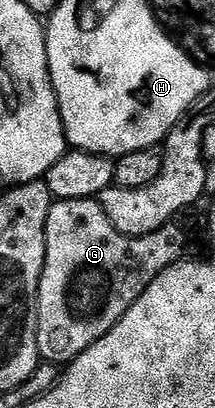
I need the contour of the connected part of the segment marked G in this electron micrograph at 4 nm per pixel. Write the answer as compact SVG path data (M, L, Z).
M98 200L55 201L49 211L45 231L45 267L39 284L37 319L37 347L44 362L66 367L76 361L93 343L101 340L108 331L137 303L137 299L171 265L184 256L183 248L191 237L191 225L176 219L144 237L126 237L109 223Z

